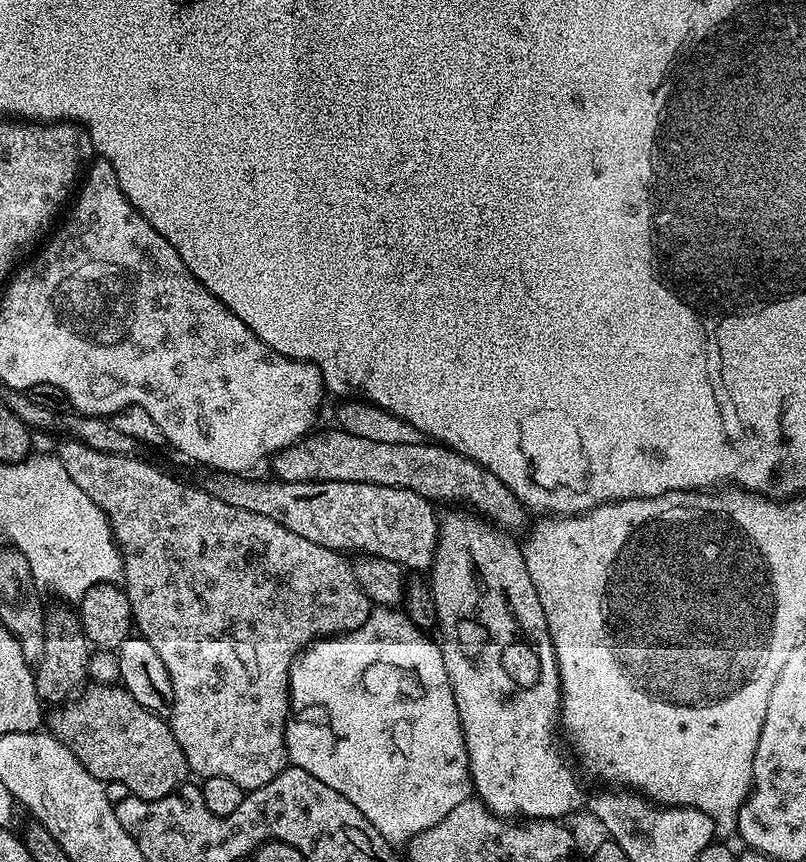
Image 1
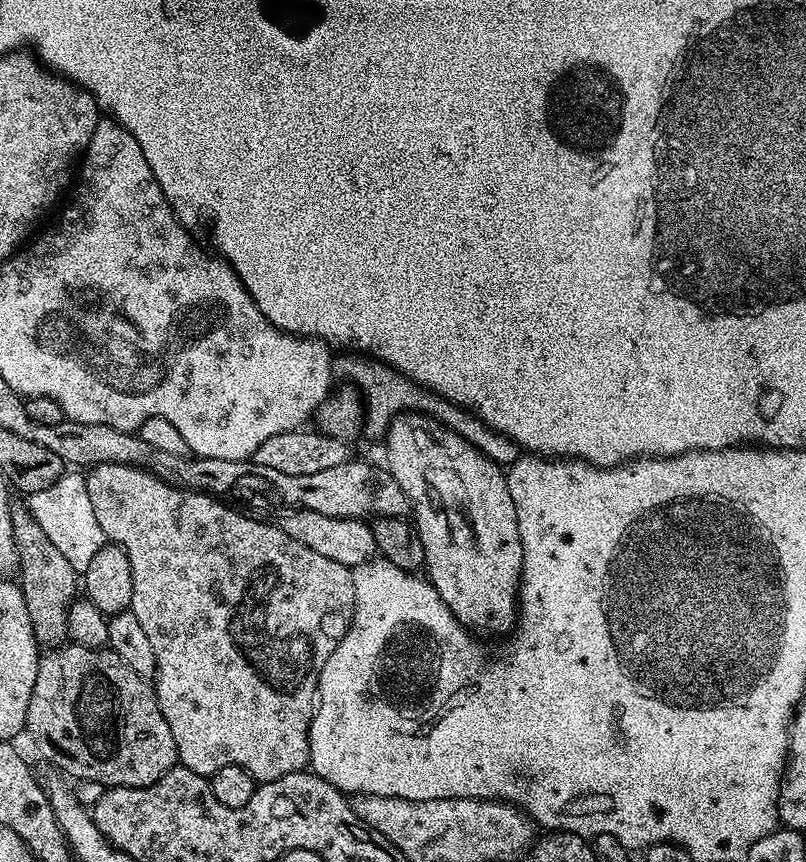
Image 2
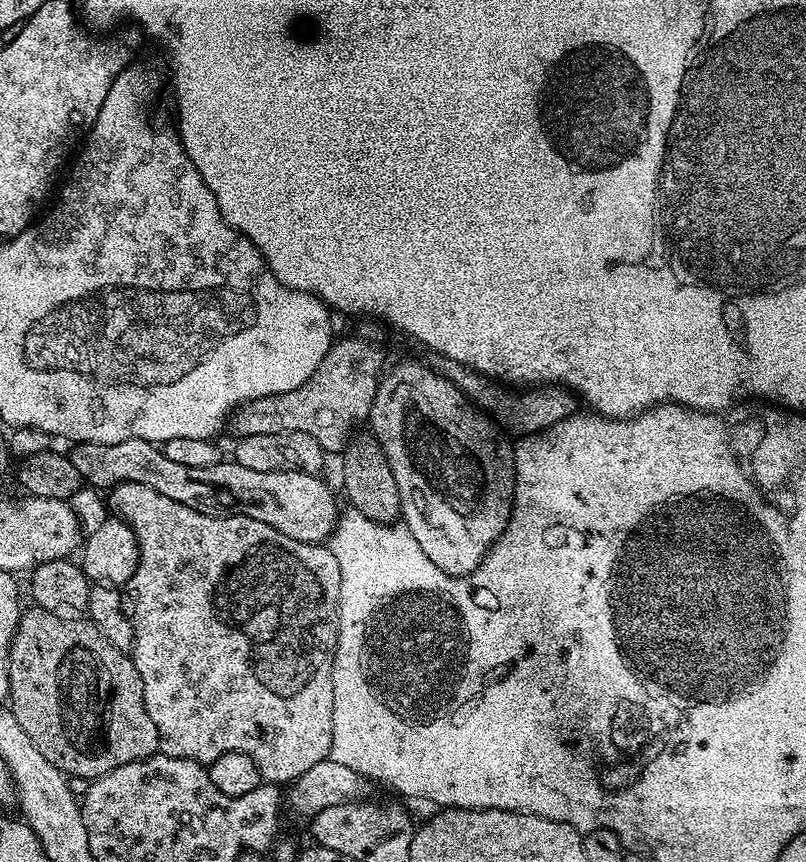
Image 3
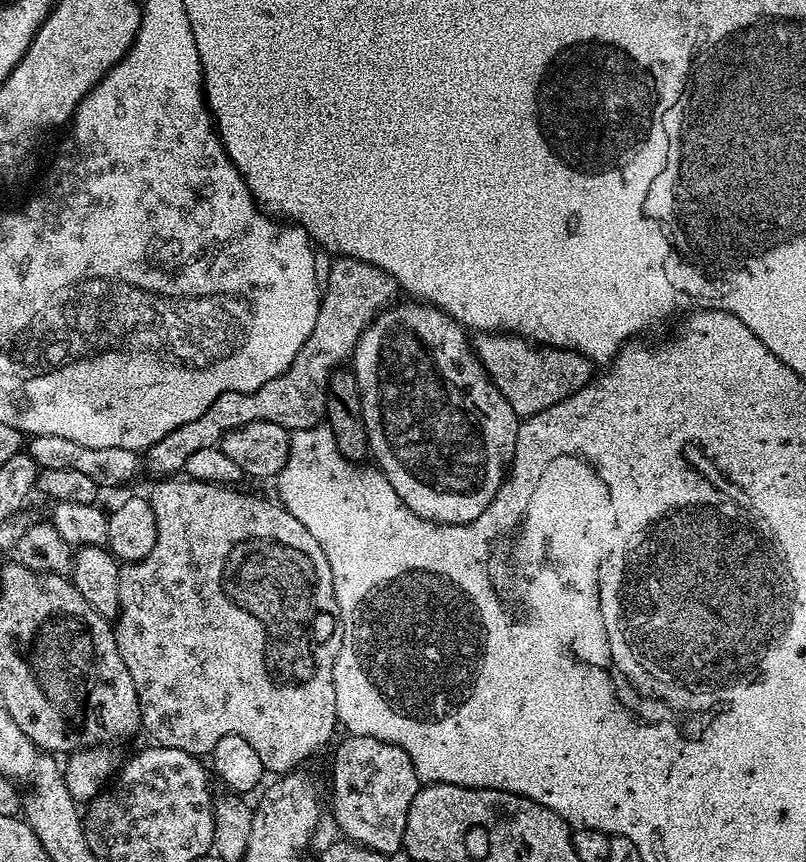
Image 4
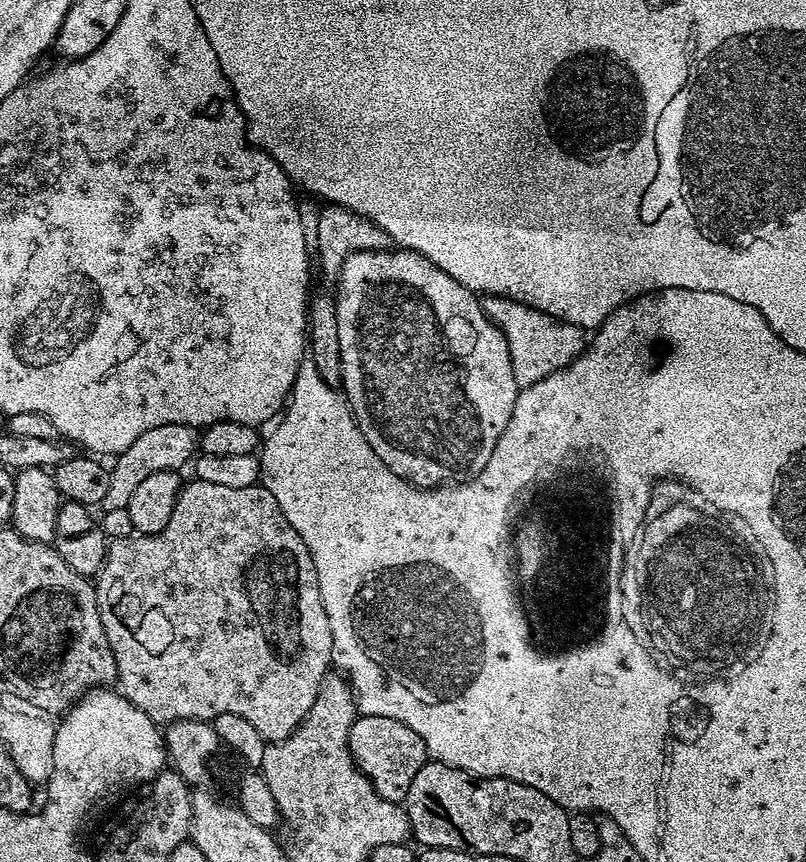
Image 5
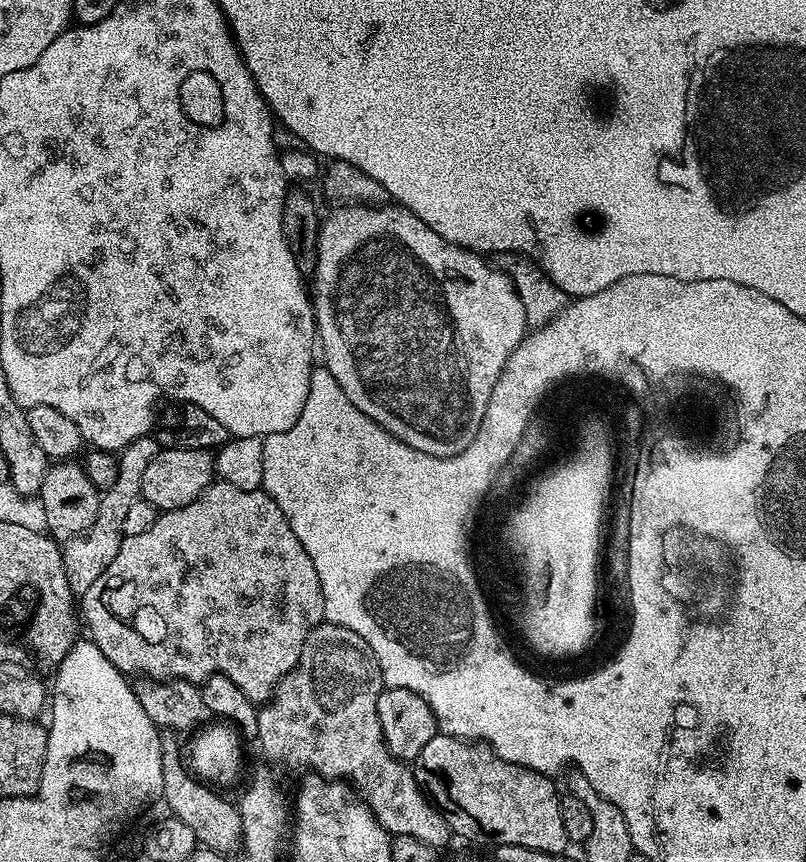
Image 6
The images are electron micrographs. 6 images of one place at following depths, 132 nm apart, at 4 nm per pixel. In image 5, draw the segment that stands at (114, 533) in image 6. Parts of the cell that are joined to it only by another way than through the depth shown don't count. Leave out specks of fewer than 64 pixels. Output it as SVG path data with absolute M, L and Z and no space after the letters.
M171 424L170 426L154 426L154 430L146 430L146 434L134 438L127 450L115 457L110 468L110 486L106 489L103 507L107 510L127 508L130 494L134 494L138 482L150 478L150 474L158 474L162 470L171 472L183 469L183 464L193 459L198 452L198 432L189 424Z

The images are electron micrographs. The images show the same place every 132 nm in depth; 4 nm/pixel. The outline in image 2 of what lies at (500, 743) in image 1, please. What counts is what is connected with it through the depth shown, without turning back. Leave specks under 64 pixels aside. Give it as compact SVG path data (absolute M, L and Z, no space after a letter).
M417 411L401 412L401 414L396 415L388 428L386 444L388 444L386 467L388 473L394 478L394 482L398 482L398 486L402 486L408 499L411 519L414 521L417 534L422 538L426 576L427 579L431 580L434 590L438 590L442 602L446 602L446 606L450 606L454 618L458 618L458 622L473 633L489 632L492 636L500 636L503 632L508 631L511 633L518 624L518 593L520 591L520 575L524 565L524 547L522 546L522 538L518 534L518 514L514 510L514 498L510 498L510 486L505 469L494 466L486 454L462 439L454 430Z

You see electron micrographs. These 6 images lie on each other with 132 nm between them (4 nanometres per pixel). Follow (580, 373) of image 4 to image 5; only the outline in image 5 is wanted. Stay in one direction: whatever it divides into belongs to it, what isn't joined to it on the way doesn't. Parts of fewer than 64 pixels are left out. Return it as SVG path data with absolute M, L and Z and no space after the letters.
M484 296L480 308L503 331L517 387L535 387L550 374L560 368L567 368L575 360L574 352L562 352L562 348L572 348L576 344L579 329L572 323L554 319L544 311L504 296Z

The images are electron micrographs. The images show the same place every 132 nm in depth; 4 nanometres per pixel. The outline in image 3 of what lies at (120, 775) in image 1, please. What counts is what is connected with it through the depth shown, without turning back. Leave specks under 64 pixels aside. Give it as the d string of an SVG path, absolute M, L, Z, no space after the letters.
M35 606L29 607L28 612L25 611L20 618L20 625L12 639L12 649L10 650L10 714L18 722L18 726L22 730L26 730L26 734L34 742L34 746L38 746L38 754L42 754L42 758L46 758L46 762L54 765L58 771L63 772L69 778L81 776L84 782L91 782L97 776L105 776L110 774L110 770L118 770L118 766L126 766L126 762L131 760L145 760L148 756L157 755L160 739L158 738L158 730L154 726L154 722L150 722L150 714L146 714L146 702L142 694L142 678L138 674L138 670L134 666L131 655L114 647L108 639L100 632L100 629L87 618L69 618L59 616L56 612L47 612L44 608Z

